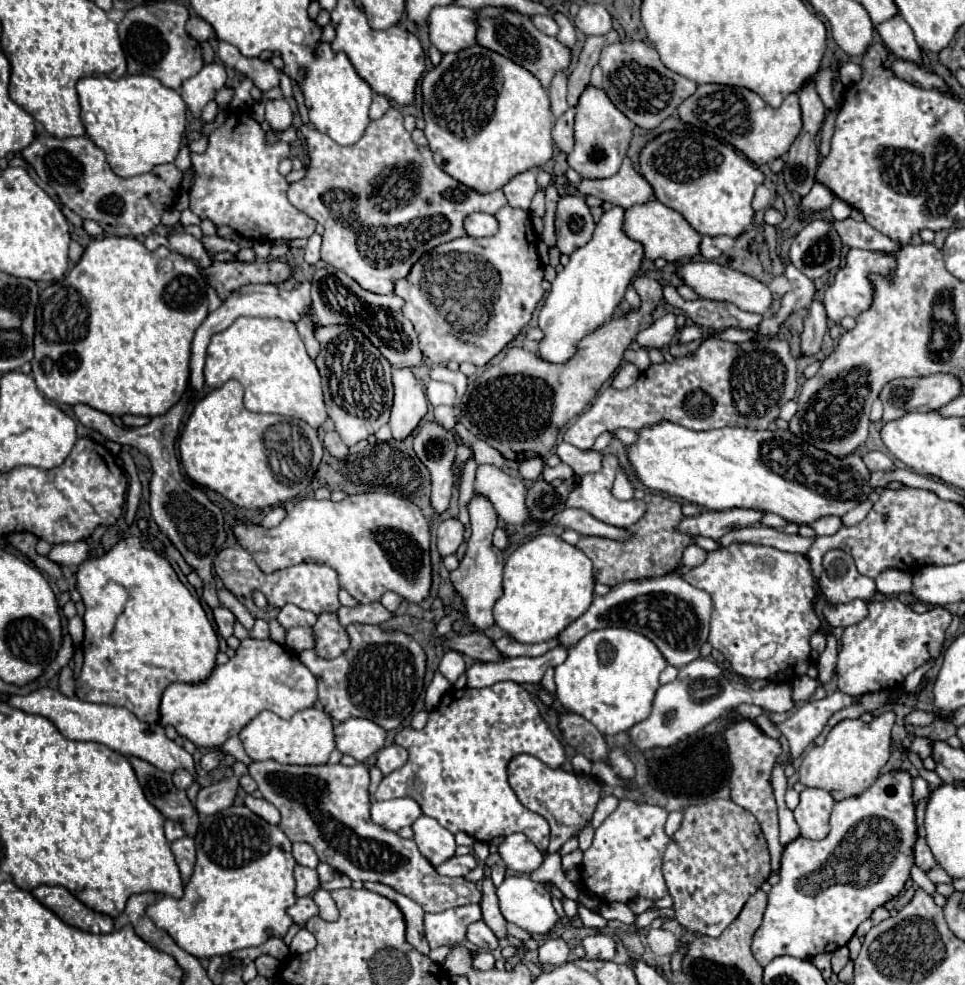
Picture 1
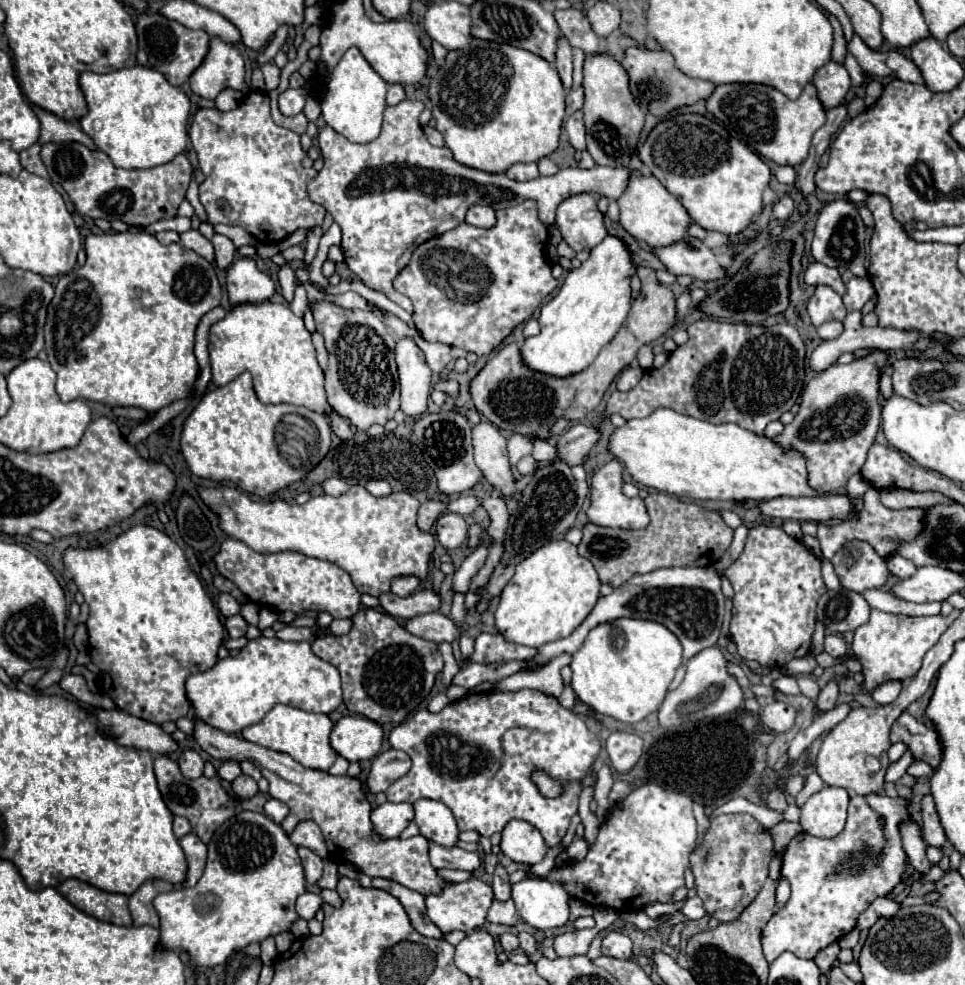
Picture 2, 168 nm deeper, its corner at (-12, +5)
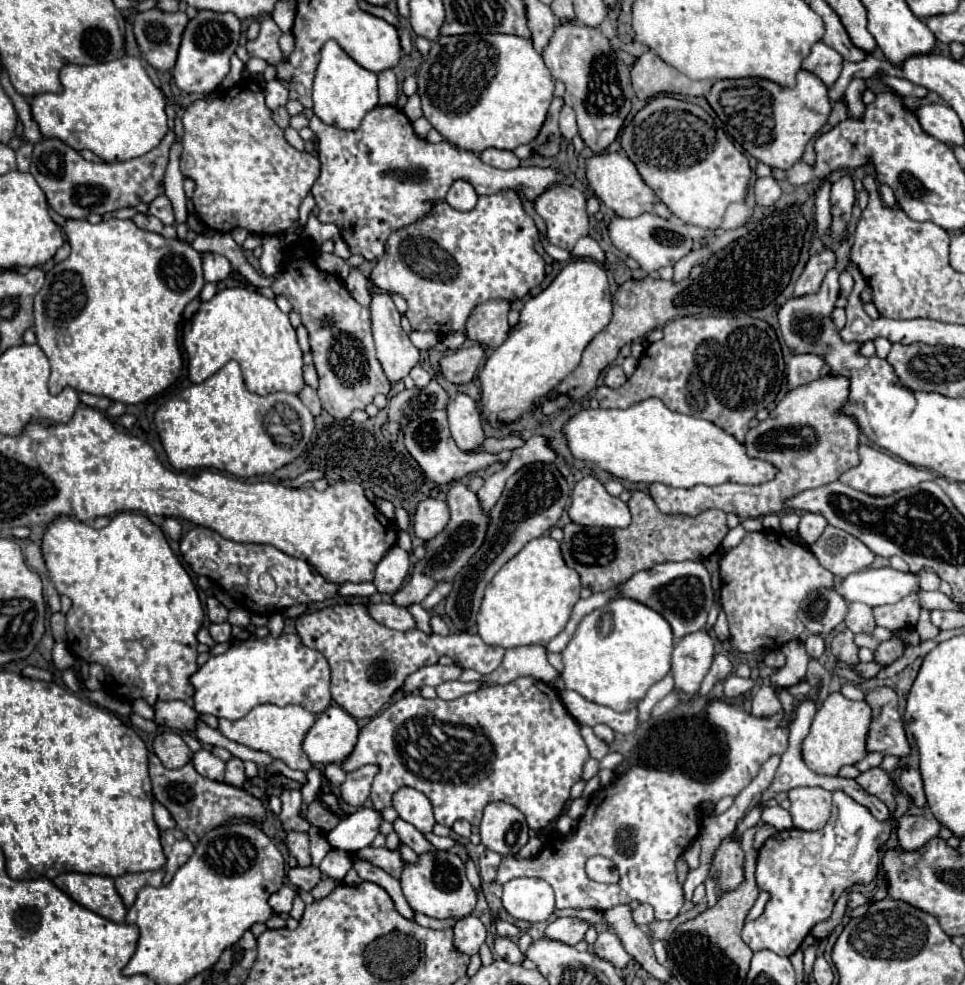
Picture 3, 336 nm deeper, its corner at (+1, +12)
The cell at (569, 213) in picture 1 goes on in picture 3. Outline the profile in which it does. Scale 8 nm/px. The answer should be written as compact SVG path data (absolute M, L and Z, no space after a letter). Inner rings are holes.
M552 185L536 201L536 213L546 223L550 243L572 251L576 241L588 235L588 213L584 193L572 185Z

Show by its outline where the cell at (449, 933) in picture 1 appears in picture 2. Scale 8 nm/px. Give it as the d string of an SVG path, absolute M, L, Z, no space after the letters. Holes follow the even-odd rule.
M471 878L467 882L461 882L461 884L455 884L447 890L443 890L443 894L435 896L427 896L427 916L435 922L435 926L443 932L443 934L449 934L453 930L461 930L461 932L471 932L471 930L477 930L485 924L487 920L487 910L493 902L493 890L489 884L477 880L477 878Z

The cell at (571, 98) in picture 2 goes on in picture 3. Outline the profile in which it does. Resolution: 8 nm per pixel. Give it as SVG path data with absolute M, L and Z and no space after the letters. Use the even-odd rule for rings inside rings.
M558 97L552 101L550 109L548 109L548 117L538 133L538 137L532 141L532 151L536 155L542 157L554 157L560 151L560 141L562 141L562 133L558 129L558 113L562 109L564 101Z

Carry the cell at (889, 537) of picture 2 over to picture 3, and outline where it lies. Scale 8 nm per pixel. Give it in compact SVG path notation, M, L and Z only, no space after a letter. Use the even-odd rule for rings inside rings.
M802 513L796 533L798 533L798 537L802 541L812 545L818 539L818 535L822 535L824 527L826 527L826 521L822 521L822 515L818 515L818 513Z

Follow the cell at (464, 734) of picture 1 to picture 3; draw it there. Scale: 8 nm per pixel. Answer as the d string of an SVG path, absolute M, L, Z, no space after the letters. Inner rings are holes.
M518 677L508 685L478 689L452 701L404 695L360 729L354 751L340 767L346 773L356 771L362 765L380 767L370 793L374 809L378 811L390 807L392 793L406 785L422 791L430 799L436 821L446 827L452 827L456 819L480 825L486 803L504 801L524 813L530 829L540 831L562 813L572 785L582 777L586 759L590 759L590 755L580 735L580 725L564 707L560 691L534 677Z

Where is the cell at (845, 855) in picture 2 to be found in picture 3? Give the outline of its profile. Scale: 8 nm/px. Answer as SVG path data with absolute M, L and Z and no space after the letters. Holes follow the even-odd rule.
M876 767L870 771L864 771L856 777L856 783L870 795L876 795L880 801L886 803L886 807L890 809L890 819L888 821L878 821L872 817L872 813L862 807L860 803L856 803L852 797L848 797L844 791L834 791L834 801L832 801L832 817L830 823L822 829L822 831L800 831L800 829L788 829L788 831L780 831L776 835L772 835L762 849L758 851L758 861L756 861L756 883L760 891L770 893L770 901L764 907L764 913L752 921L746 923L742 929L742 939L744 943L752 949L752 951L774 951L776 955L784 955L790 957L804 941L804 937L808 935L808 931L812 929L812 925L826 921L832 913L832 907L836 903L836 899L852 885L866 885L870 881L874 881L874 877L878 875L878 865L880 865L880 845L884 845L892 833L892 825L894 825L894 809L896 809L896 801L894 801L894 781L892 777Z

